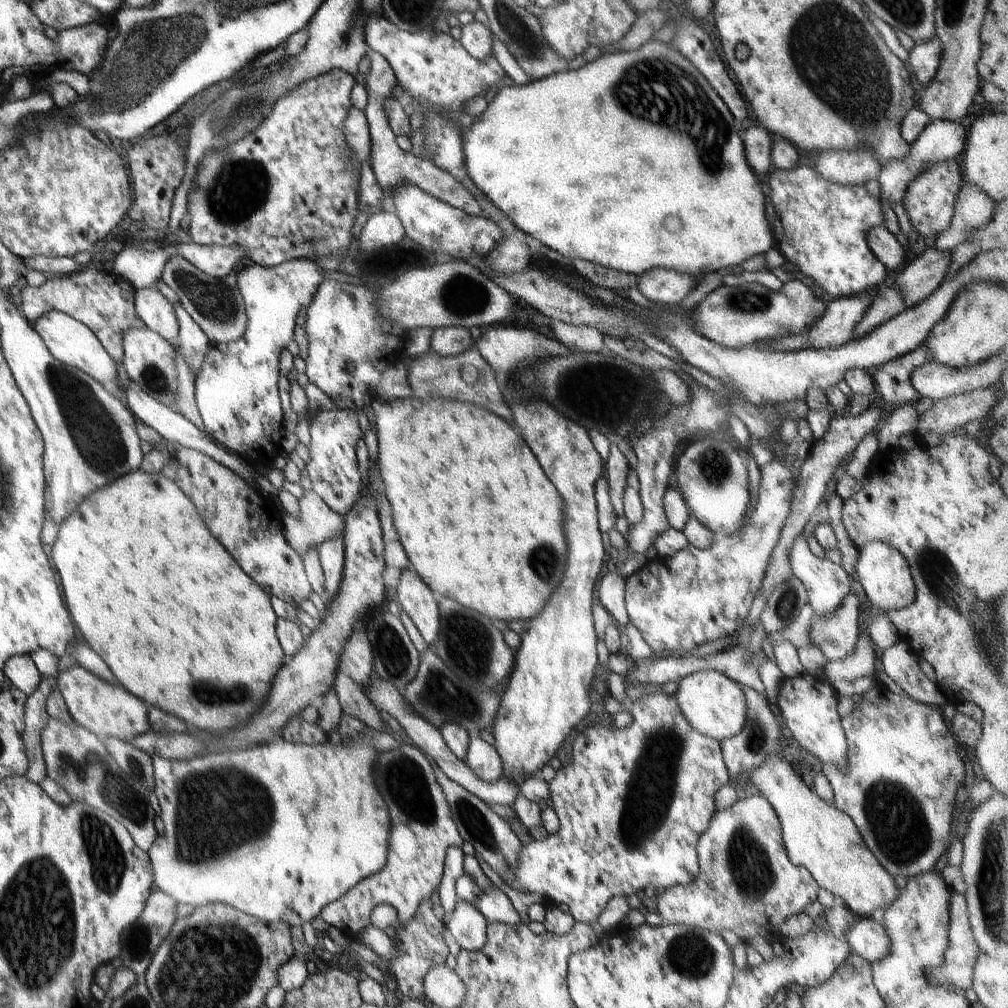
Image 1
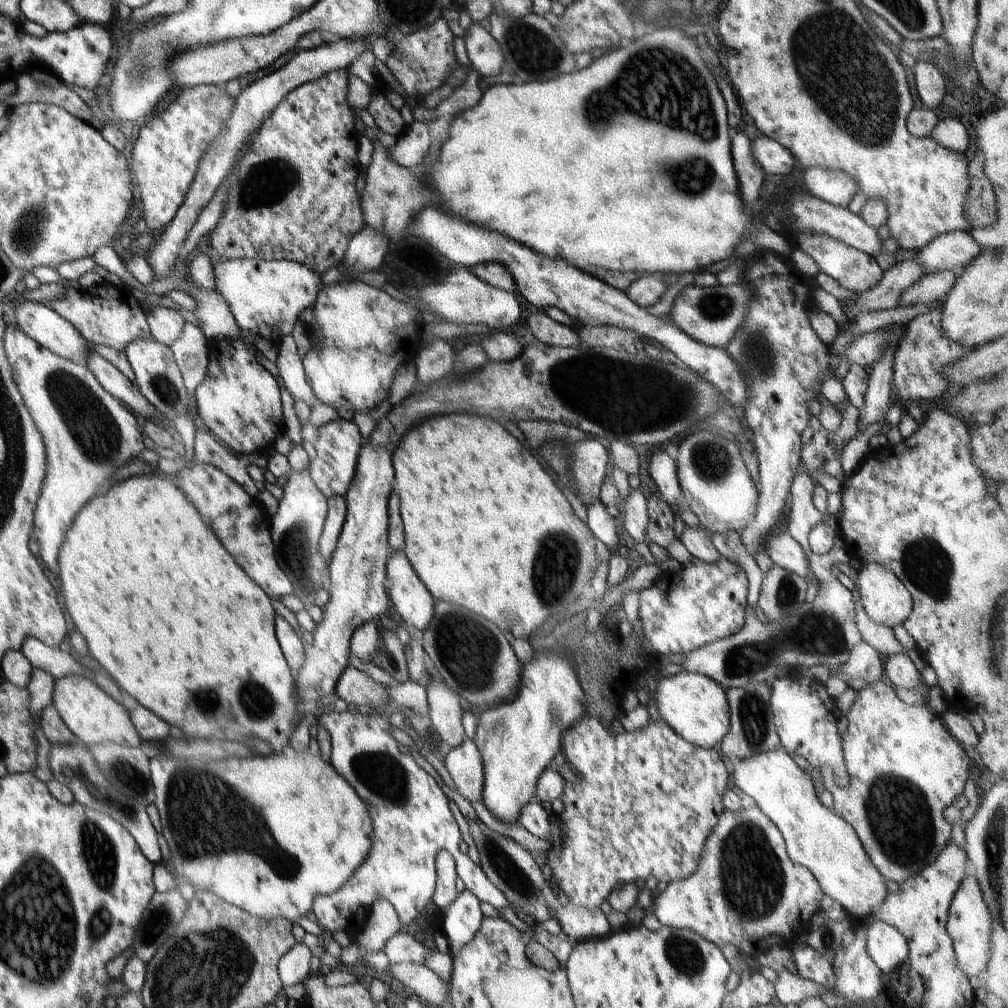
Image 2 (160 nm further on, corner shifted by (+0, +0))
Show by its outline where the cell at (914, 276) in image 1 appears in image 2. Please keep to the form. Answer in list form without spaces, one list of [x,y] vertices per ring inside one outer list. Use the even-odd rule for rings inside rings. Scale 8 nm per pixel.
[[[954,231],[937,236],[917,252],[916,260],[925,266],[926,273],[944,270],[960,272],[983,249],[966,231]]]

